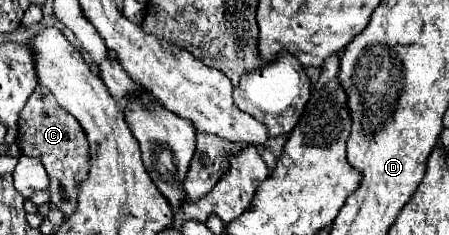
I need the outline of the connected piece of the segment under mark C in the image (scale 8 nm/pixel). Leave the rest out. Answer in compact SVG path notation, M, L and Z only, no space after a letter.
M38 85L22 109L16 141L24 155L38 157L42 161L50 179L52 203L64 213L64 217L70 217L78 205L78 187L86 181L90 169L88 139L82 125L66 109L58 107L58 101L50 91L46 91L46 87Z

